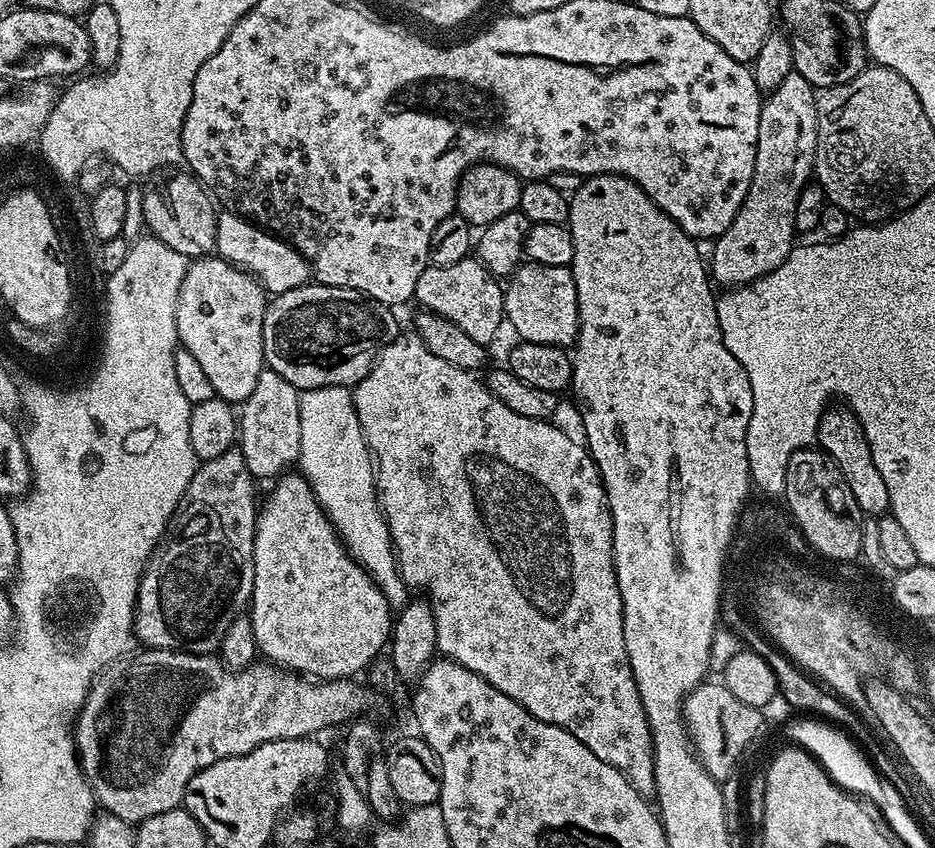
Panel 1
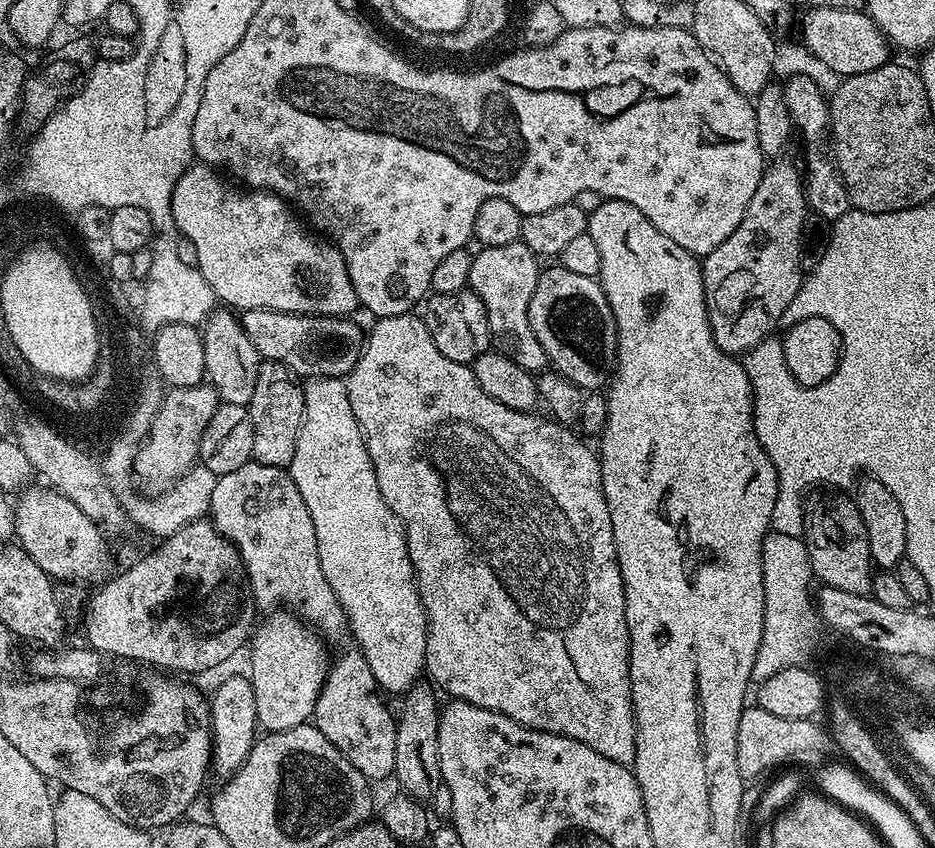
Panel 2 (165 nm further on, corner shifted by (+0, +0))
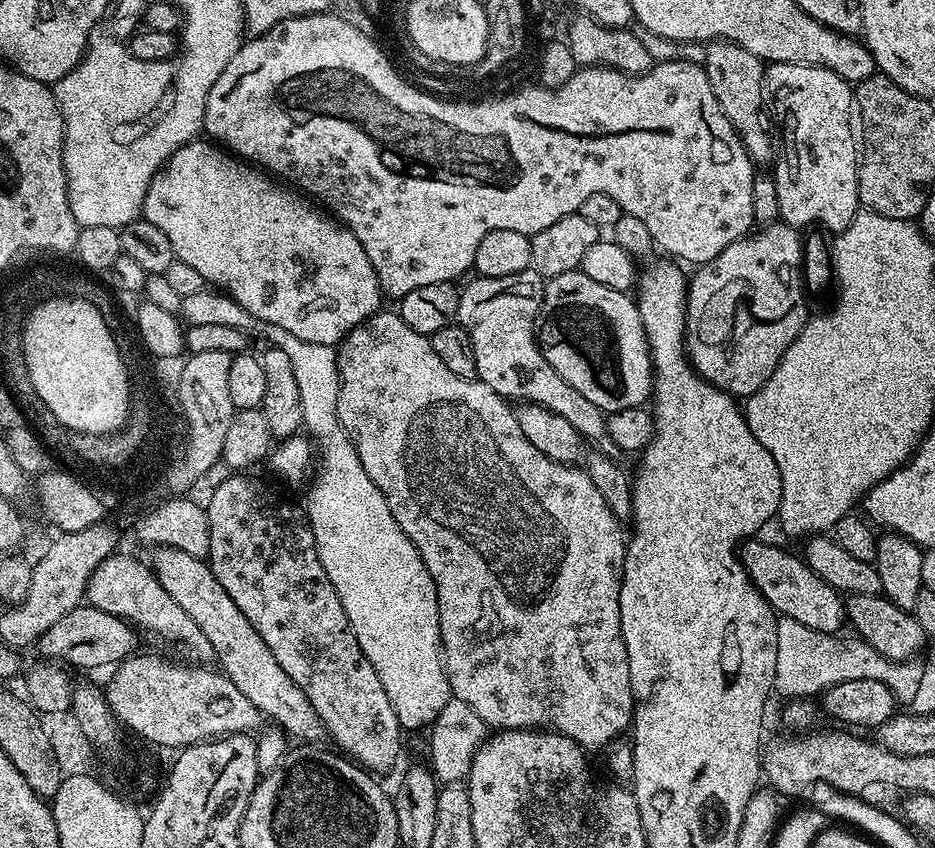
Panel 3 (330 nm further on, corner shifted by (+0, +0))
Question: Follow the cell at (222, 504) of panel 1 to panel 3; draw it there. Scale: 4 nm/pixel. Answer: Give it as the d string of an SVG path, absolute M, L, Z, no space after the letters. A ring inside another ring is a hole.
M79 606L70 610L65 617L58 619L54 626L41 634L38 648L44 655L41 657L52 662L73 664L76 668L104 668L107 664L115 666L133 655L135 634L137 635L133 625L119 620L114 614L106 614L91 606Z

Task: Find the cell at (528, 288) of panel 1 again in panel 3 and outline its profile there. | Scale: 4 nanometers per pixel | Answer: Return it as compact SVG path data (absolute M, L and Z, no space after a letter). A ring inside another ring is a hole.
M579 270L551 277L544 285L544 301L538 317L538 343L546 362L550 362L550 366L554 366L554 370L558 370L558 374L562 374L562 378L570 382L570 386L574 386L578 394L582 394L582 398L594 402L594 406L598 406L601 412L611 414L618 410L639 408L649 403L652 395L652 356L648 353L648 339L646 330L642 326L642 318L636 309L635 299L629 293L610 290L610 286L602 286L602 282L594 282L594 278L586 278L586 274Z

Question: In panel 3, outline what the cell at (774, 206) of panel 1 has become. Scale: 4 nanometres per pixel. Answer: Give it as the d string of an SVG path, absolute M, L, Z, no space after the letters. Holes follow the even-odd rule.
M783 222L769 224L756 231L744 236L741 240L734 241L730 246L726 246L726 250L722 250L722 254L718 254L718 258L699 265L693 271L696 273L691 273L688 282L688 309L686 310L686 326L684 327L684 343L688 349L688 362L696 369L696 373L703 380L710 382L714 386L718 386L722 391L728 392L737 398L750 397L764 386L770 378L770 374L774 374L774 370L780 364L782 354L786 354L790 342L794 342L794 338L798 338L798 334L810 319L808 304L804 301L806 289L804 287L804 273L802 271L804 266L804 246L801 233Z

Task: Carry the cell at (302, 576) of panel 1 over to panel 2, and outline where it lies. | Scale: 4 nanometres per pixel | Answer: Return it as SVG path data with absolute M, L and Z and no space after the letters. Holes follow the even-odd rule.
M276 610L264 621L259 621L250 640L252 648L252 672L250 679L254 686L254 702L256 703L256 722L265 733L290 730L294 726L302 726L313 719L316 710L316 699L328 676L330 656L324 653L325 645L321 637L309 628L299 616L287 611Z

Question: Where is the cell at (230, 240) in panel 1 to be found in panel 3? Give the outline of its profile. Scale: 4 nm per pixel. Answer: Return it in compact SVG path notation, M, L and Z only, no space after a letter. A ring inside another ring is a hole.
M197 138L184 144L160 167L160 171L150 182L150 190L146 190L142 216L154 226L158 226L158 230L162 230L162 234L166 234L166 238L170 238L175 259L186 262L186 266L194 266L194 270L198 270L198 274L202 274L204 281L215 286L221 293L231 296L234 302L238 302L238 306L242 306L242 310L246 310L261 325L282 326L282 330L290 330L290 334L294 334L294 338L302 338L302 342L339 345L340 341L348 333L353 332L361 322L370 319L375 312L381 311L382 293L378 274L374 274L374 266L370 266L370 258L366 258L366 250L362 250L362 242L358 242L358 238L354 238L354 234L348 228L345 228L327 211L317 207L307 195L277 182L271 175L261 171L259 167L229 154L223 147L217 146L207 139Z

